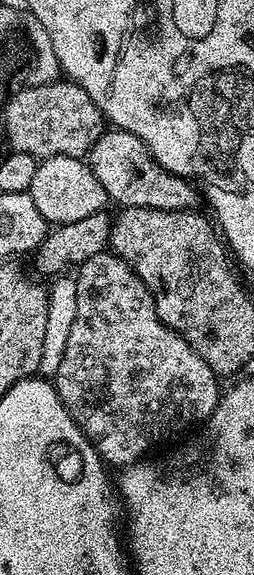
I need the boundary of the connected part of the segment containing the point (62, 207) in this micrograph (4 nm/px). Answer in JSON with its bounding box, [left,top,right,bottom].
[29,156,109,225]

